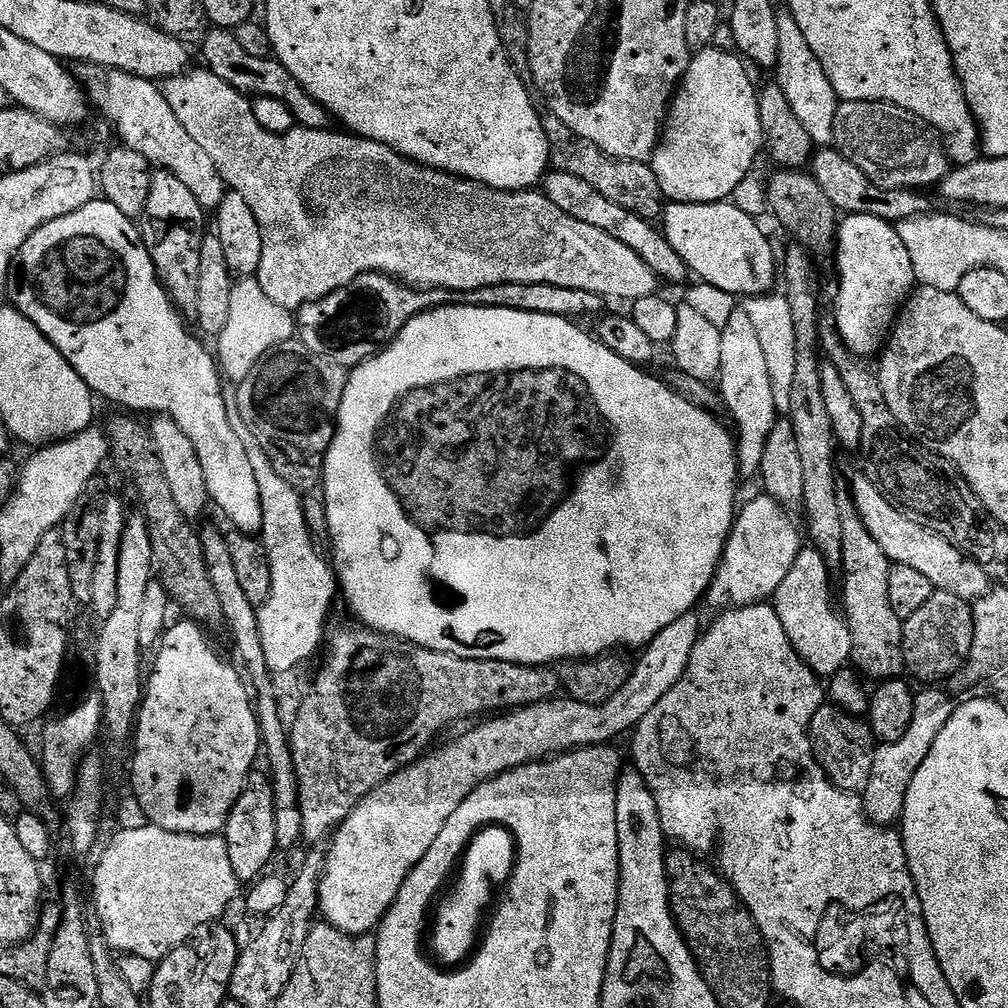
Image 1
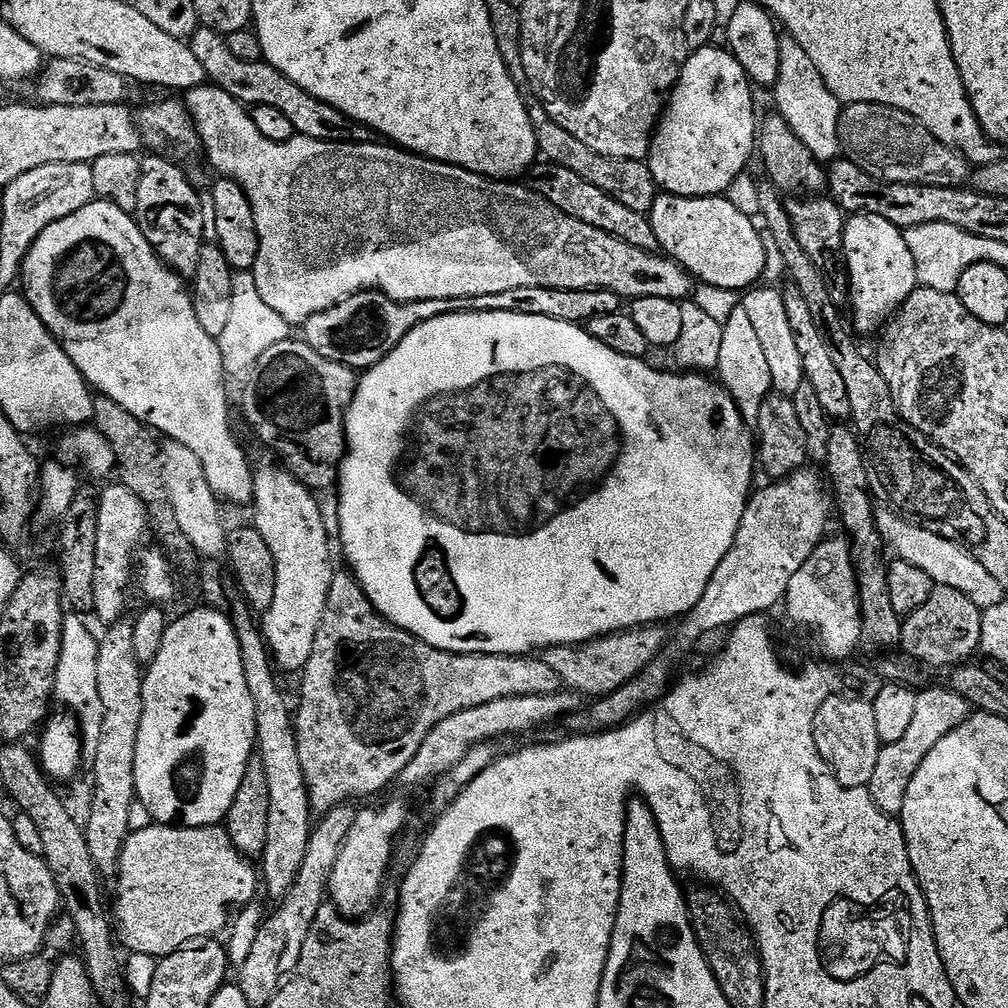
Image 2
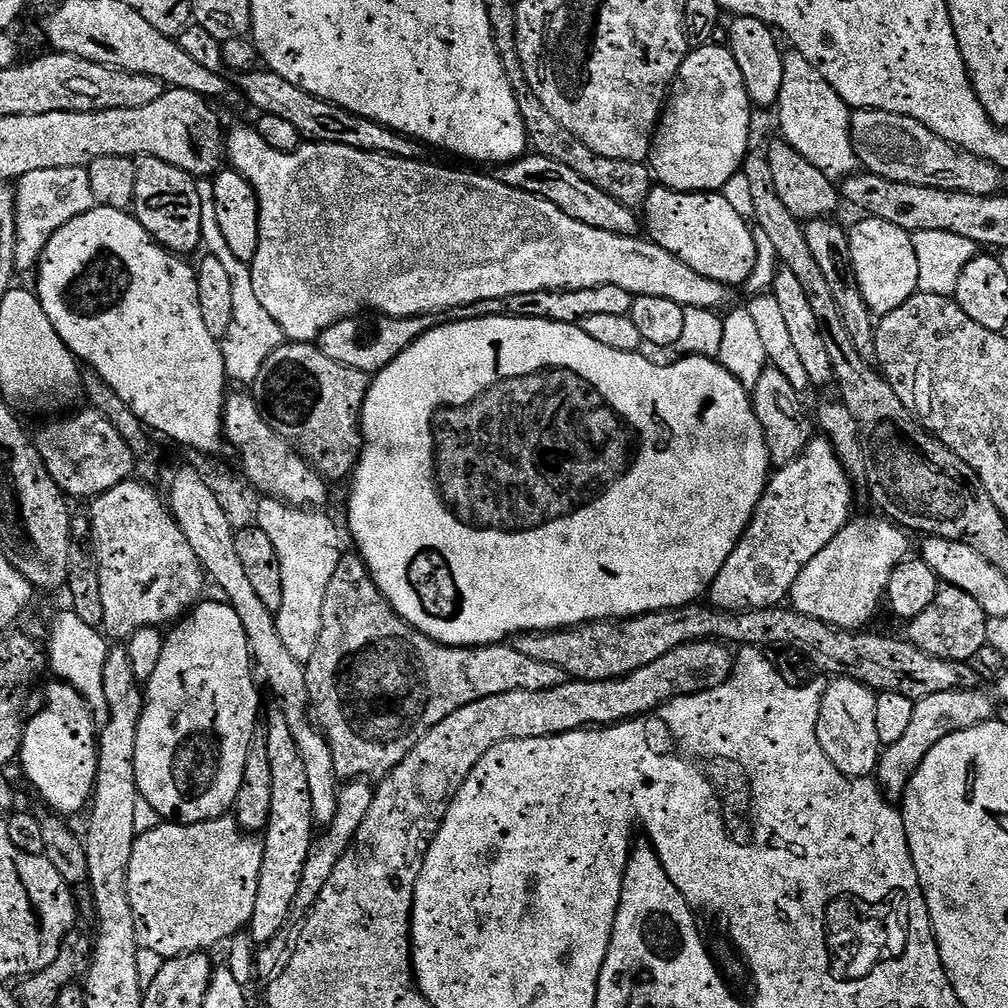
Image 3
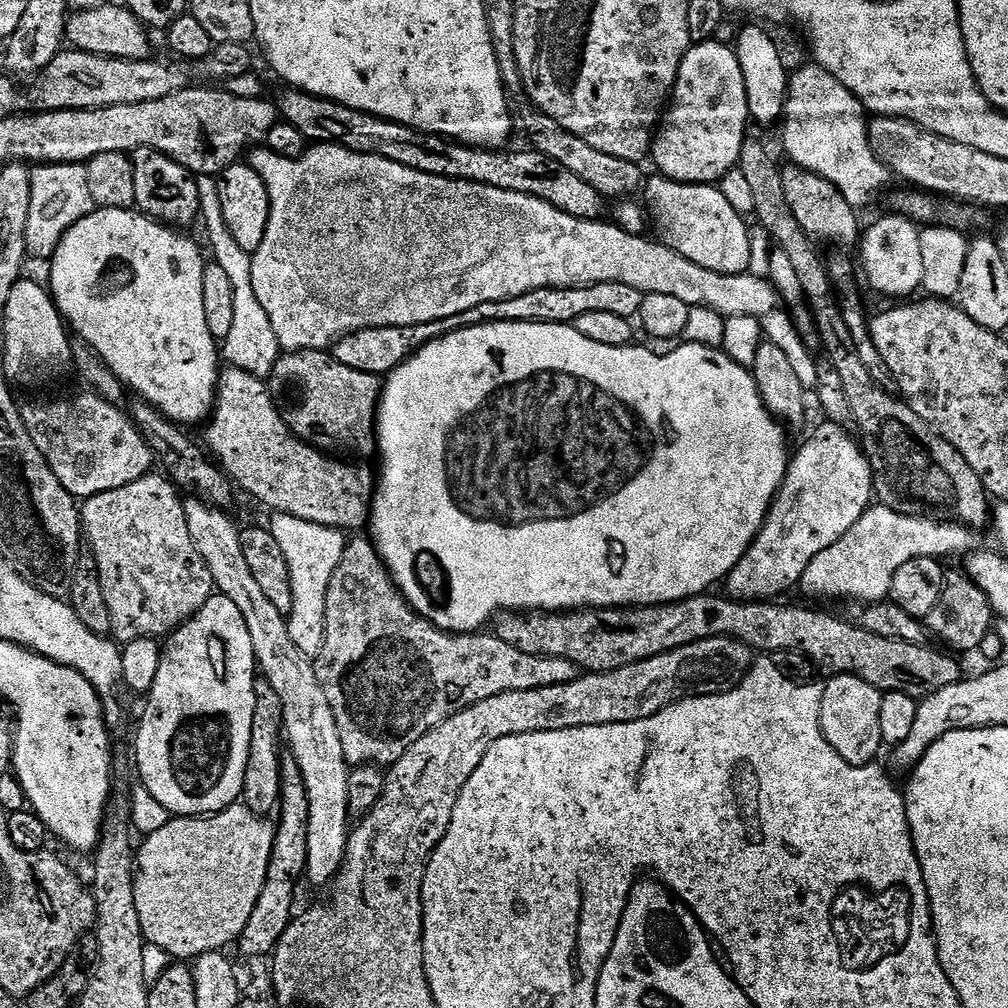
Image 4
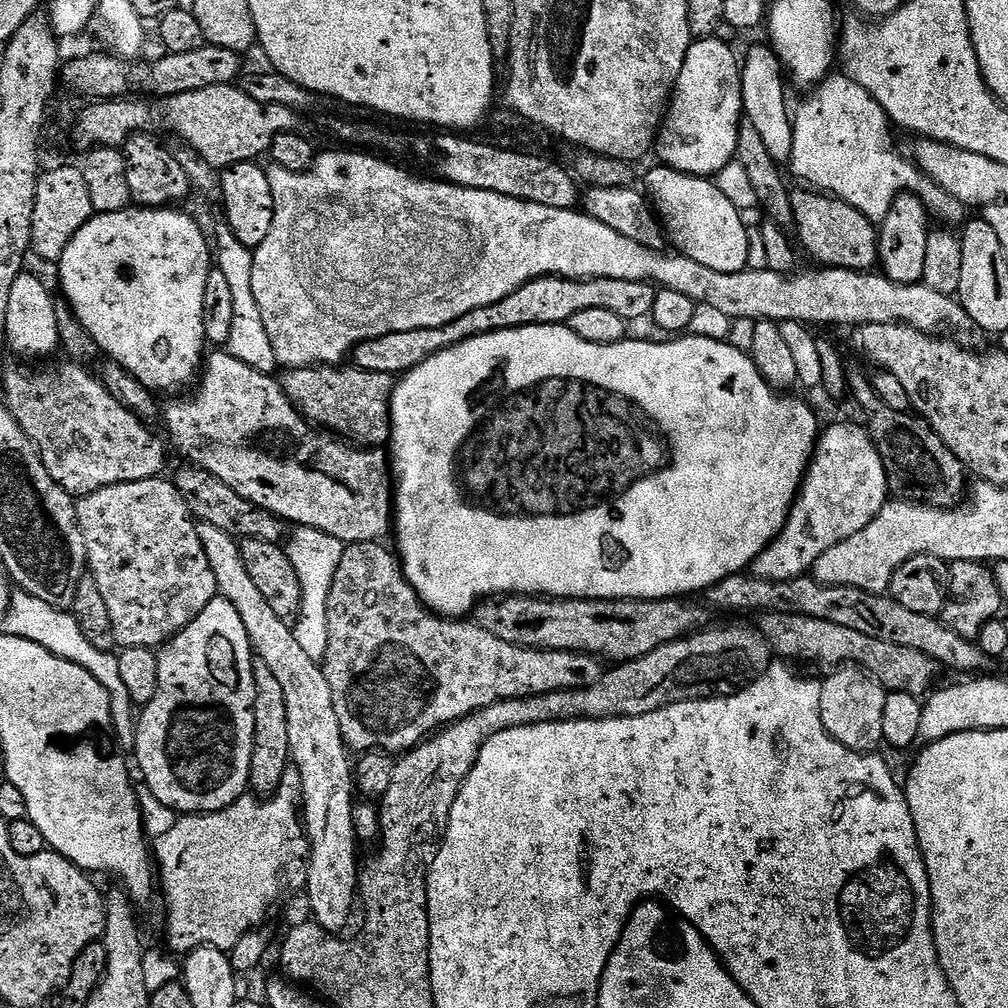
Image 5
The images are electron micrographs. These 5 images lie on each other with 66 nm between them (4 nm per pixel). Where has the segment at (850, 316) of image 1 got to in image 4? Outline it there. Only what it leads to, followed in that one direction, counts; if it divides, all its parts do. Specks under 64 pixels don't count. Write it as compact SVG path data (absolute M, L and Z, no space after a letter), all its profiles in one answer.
M887 214L888 216L884 216L881 220L876 220L873 222L872 225L865 227L863 229L860 243L858 245L858 251L860 251L860 260L858 256L858 264L859 267L862 269L862 276L868 279L868 284L870 287L873 288L876 292L881 292L884 296L906 296L902 298L908 298L911 292L920 292L922 288L922 242L920 241L920 233L921 229L917 227L917 225L913 224L911 220L907 220L906 218L902 218L901 216L895 214Z

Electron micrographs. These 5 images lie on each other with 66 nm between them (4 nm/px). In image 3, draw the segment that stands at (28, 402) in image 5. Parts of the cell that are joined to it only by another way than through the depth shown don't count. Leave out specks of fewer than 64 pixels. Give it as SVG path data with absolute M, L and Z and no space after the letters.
M91 406L85 409L85 412L73 411L69 420L53 419L56 420L53 424L46 425L34 436L36 448L46 462L46 470L50 470L61 492L72 498L101 496L122 481L133 479L136 470L135 455L126 439L102 413L96 412Z

